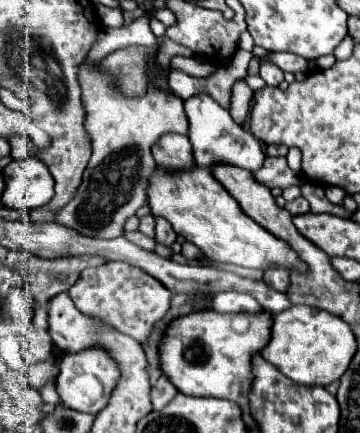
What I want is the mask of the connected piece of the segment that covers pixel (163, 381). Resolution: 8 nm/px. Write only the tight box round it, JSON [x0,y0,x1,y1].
[151,376,177,410]

